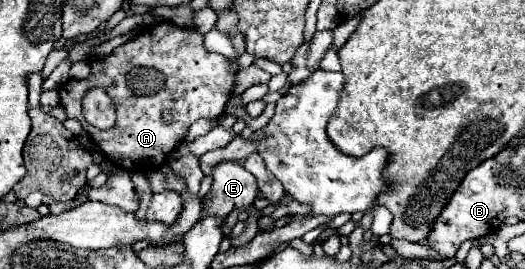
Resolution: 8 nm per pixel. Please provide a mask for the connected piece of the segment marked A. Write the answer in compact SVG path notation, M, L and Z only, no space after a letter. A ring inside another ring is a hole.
M167 21L151 25L149 31L143 31L129 43L113 49L111 55L93 59L89 65L91 73L87 79L69 79L61 85L59 105L69 119L81 123L99 151L105 157L119 161L117 167L125 171L149 173L159 169L175 145L187 137L191 123L201 117L217 119L223 115L235 87L235 73L227 57L205 51L203 35L197 29L177 27ZM91 87L105 89L117 107L117 123L107 131L93 127L81 115L81 99ZM163 109L173 111L175 123L163 123Z

